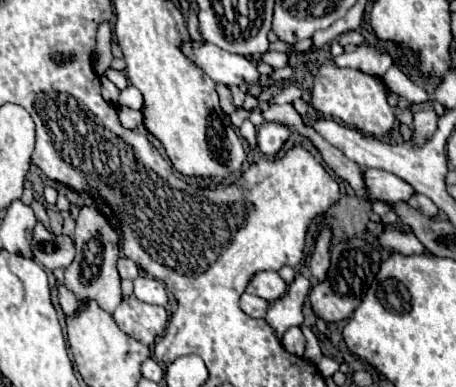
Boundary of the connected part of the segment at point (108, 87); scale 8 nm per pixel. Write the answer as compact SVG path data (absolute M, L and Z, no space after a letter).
M100 77L100 81L102 81L102 97L108 103L112 103L114 107L118 107L118 95L120 95L120 91L116 89L116 85L112 81L108 81L106 77Z

